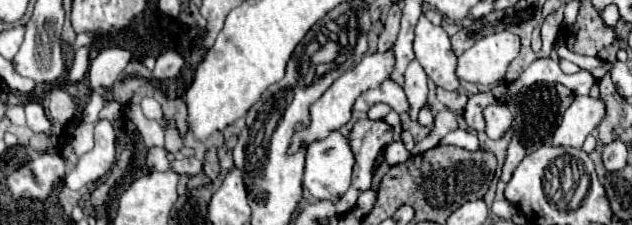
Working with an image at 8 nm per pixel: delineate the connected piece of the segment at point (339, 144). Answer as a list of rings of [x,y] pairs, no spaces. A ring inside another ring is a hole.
[[[331,132],[325,140],[313,142],[307,148],[305,154],[305,176],[303,176],[303,186],[317,198],[317,200],[329,200],[337,202],[341,194],[347,192],[349,180],[352,177],[354,156],[351,148],[347,144],[347,138],[341,136],[339,132]]]

